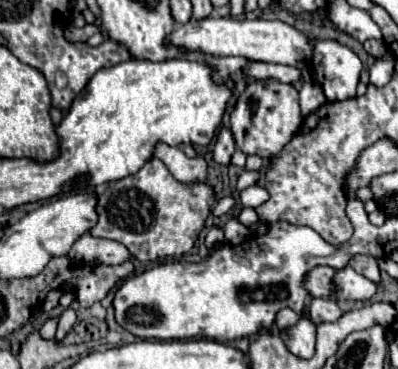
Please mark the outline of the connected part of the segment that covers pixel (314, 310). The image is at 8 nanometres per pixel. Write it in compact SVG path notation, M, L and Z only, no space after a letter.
M314 298L310 304L310 312L308 312L310 320L314 324L322 324L322 322L336 322L342 316L342 310L336 302L324 300L324 298Z

